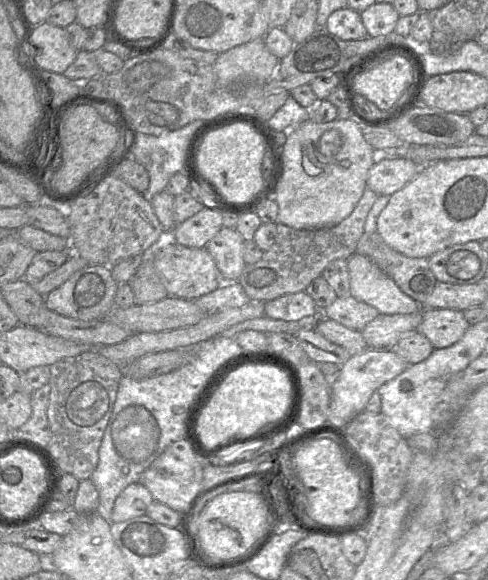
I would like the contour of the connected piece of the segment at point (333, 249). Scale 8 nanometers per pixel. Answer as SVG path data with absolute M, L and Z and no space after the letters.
M366 187L351 214L332 227L297 230L277 223L275 243L263 252L258 262L246 264L238 280L250 301L268 302L286 294L303 292L315 278L322 275L331 261L348 260L356 253L357 244L364 233L366 217L378 196Z

